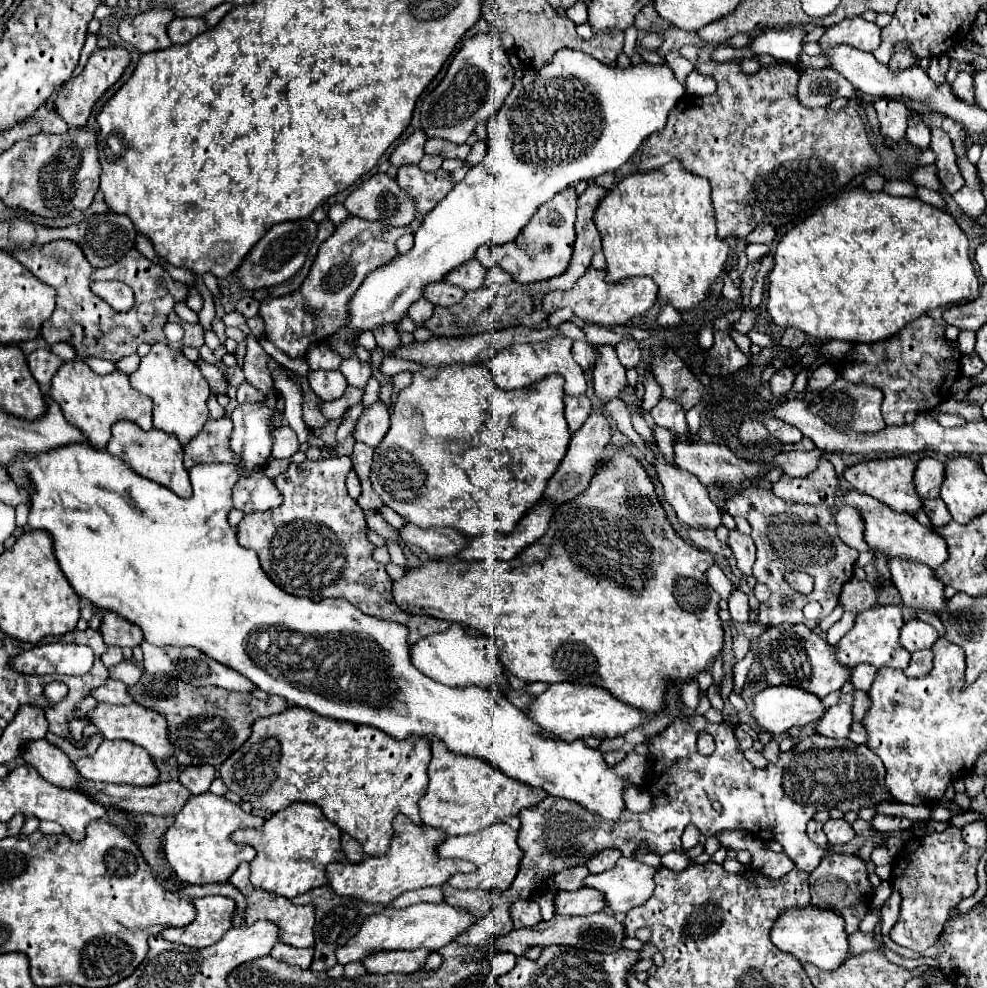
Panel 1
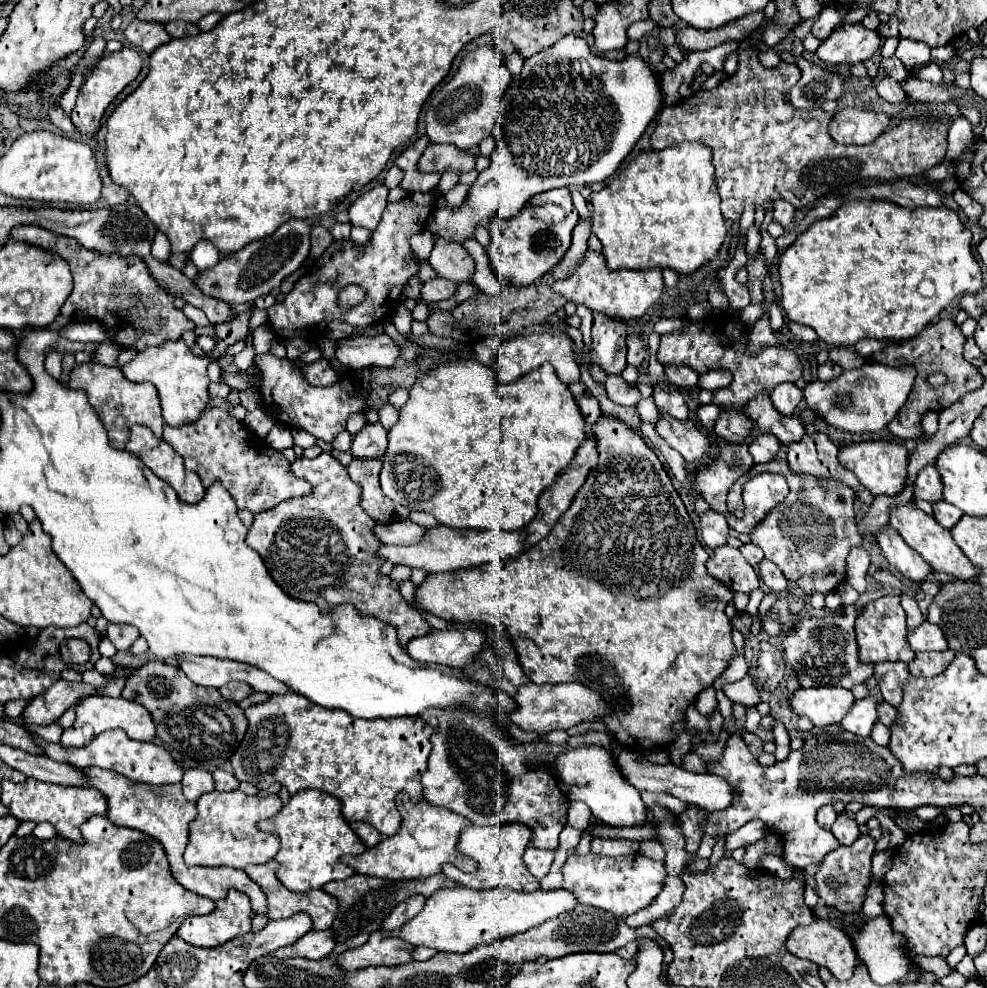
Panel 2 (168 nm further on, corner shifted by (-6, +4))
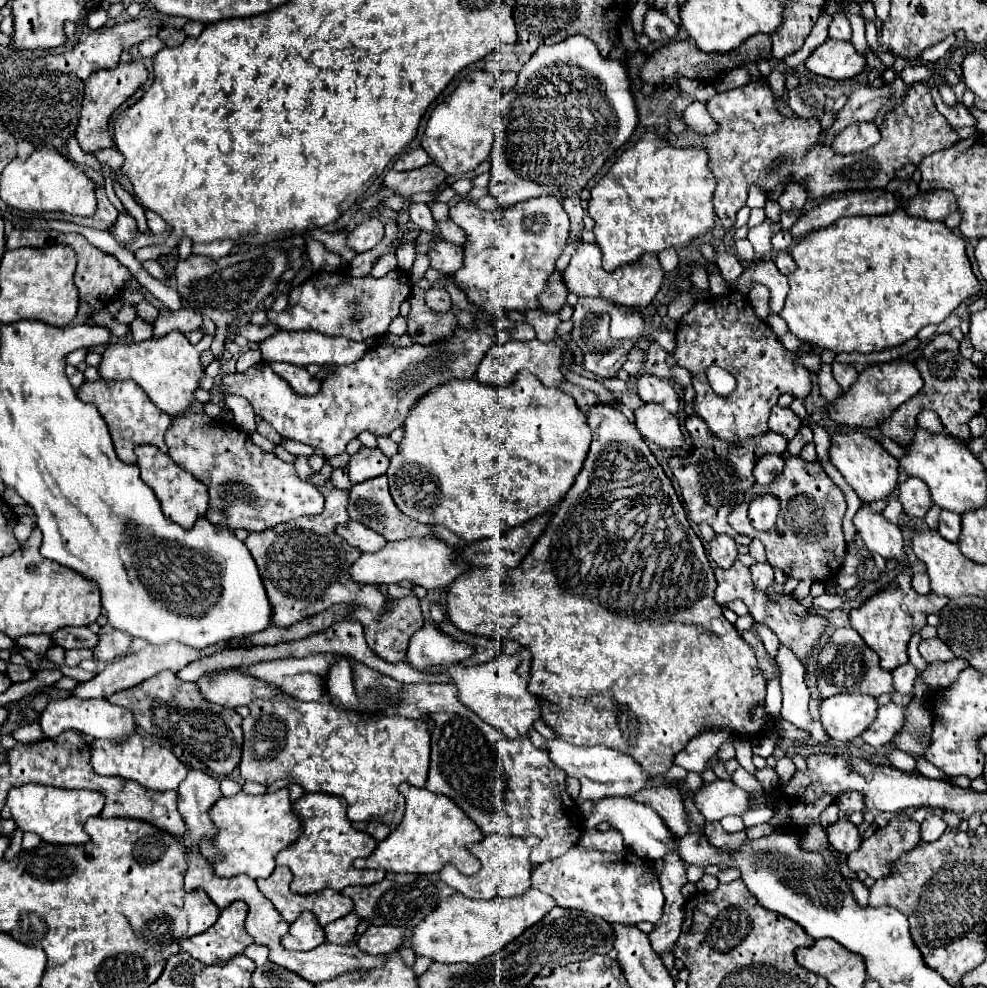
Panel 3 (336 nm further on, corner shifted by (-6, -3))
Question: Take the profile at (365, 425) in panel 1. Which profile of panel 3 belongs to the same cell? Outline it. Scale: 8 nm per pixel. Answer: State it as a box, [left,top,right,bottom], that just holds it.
[348,446,390,484]

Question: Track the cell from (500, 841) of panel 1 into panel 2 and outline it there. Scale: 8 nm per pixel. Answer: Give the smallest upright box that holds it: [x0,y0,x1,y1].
[444,823,538,891]

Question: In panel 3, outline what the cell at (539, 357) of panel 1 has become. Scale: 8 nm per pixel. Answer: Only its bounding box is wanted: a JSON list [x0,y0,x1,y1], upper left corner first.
[476,338,566,386]

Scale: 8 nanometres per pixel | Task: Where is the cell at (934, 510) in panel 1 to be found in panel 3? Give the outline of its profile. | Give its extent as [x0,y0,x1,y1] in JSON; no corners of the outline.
[938,510,960,542]

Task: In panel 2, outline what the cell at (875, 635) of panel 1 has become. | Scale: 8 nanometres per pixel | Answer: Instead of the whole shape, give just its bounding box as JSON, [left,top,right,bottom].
[856,597,914,663]

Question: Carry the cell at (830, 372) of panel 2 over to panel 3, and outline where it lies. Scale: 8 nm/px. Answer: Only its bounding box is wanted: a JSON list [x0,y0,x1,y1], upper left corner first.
[832,362,858,390]

